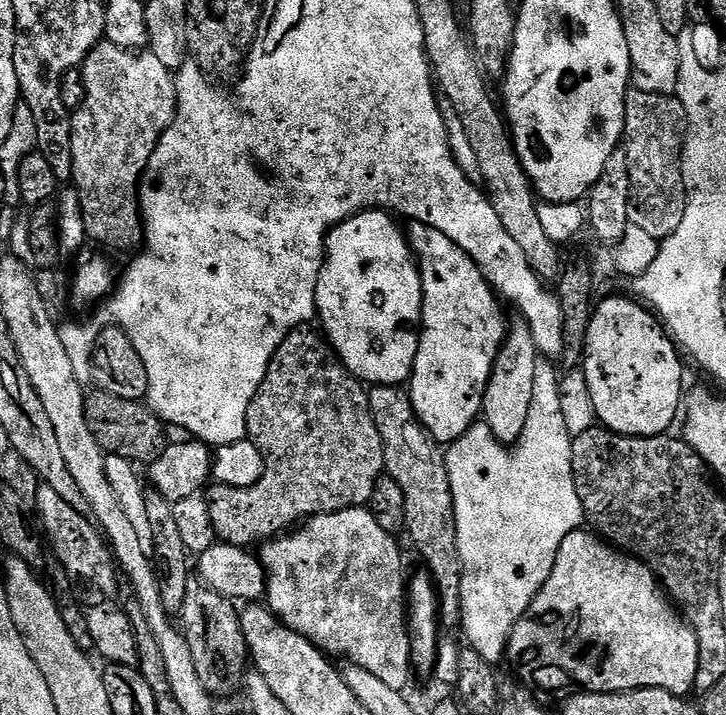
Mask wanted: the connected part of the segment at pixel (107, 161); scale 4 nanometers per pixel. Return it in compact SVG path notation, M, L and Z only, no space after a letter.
M107 42L96 45L96 49L87 56L82 65L84 81L86 82L86 102L77 112L72 113L72 145L74 146L74 170L72 171L71 183L78 190L80 201L82 202L82 214L84 215L84 225L88 231L88 240L97 240L100 244L105 244L108 248L113 248L116 252L128 252L141 247L144 238L144 218L140 210L140 186L144 178L144 173L148 171L148 163L162 138L162 134L172 125L172 120L176 116L176 78L173 69L162 66L159 58L154 58L151 50L137 50L131 52L122 46L114 46Z

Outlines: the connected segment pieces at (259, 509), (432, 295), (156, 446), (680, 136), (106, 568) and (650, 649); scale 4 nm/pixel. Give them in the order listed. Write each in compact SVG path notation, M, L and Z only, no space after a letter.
M312 326L296 328L292 331L282 342L282 346L278 346L278 350L266 370L266 378L262 382L258 394L254 394L254 402L250 402L250 410L246 414L247 439L252 441L252 444L260 451L264 459L262 478L258 482L254 482L254 486L246 486L245 488L235 488L234 486L213 483L207 489L206 499L210 506L210 522L214 522L217 541L232 544L235 540L244 540L249 546L256 546L261 542L267 542L281 534L287 533L301 522L311 520L313 516L321 516L327 512L341 512L347 508L362 508L371 505L374 486L379 482L381 476L385 475L385 471L384 447L382 446L382 438L378 434L378 426L374 426L368 393L369 389L361 381L357 380L348 371L348 367L341 362L340 357L336 355L336 351L328 343L327 336L321 334Z
M413 220L407 225L406 235L412 255L420 266L424 291L424 318L418 332L420 345L412 367L410 395L422 427L436 439L437 444L447 446L462 438L462 434L481 419L486 386L492 377L492 369L496 367L500 349L504 347L509 321L504 320L505 305L484 272L457 244L450 242L442 230L434 230L434 226Z
M92 390L85 395L84 409L90 434L94 434L98 446L107 455L121 456L137 466L151 466L168 448L170 437L164 433L166 425L147 403Z
M632 88L626 98L626 118L624 119L624 139L622 147L626 150L626 158L630 162L630 214L629 224L638 226L638 230L646 230L650 238L663 241L682 223L682 214L686 214L686 198L682 174L682 158L684 157L684 138L688 135L688 115L684 103L679 96L673 94L648 94L646 90Z
M43 486L37 487L37 489L34 516L51 555L56 556L70 576L80 584L81 582L89 584L90 587L97 588L100 592L114 591L116 576L118 580L118 565L108 546L108 541L98 531L97 525L89 517L78 514L78 510L74 510L74 506L62 502L62 498L58 498L58 494L54 494L54 490Z
M577 530L562 538L562 546L558 546L558 554L554 558L554 566L550 578L542 586L542 590L532 600L532 604L524 611L524 616L514 626L508 639L507 659L512 659L512 668L520 675L524 684L529 684L536 692L564 692L583 690L585 692L629 692L639 688L661 688L672 692L675 696L687 697L696 687L698 674L698 638L687 620L674 607L671 599L662 591L662 585L648 567L627 552L605 542L599 535L591 531Z

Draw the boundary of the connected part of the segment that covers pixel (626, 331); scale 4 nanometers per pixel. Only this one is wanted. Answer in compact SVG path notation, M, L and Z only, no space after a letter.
M608 296L601 304L595 305L584 343L582 373L584 372L584 380L588 383L592 408L600 419L597 421L603 427L623 436L663 436L675 420L677 423L682 412L682 397L686 392L684 364L680 361L682 352L655 311L649 310L639 299L633 299Z

